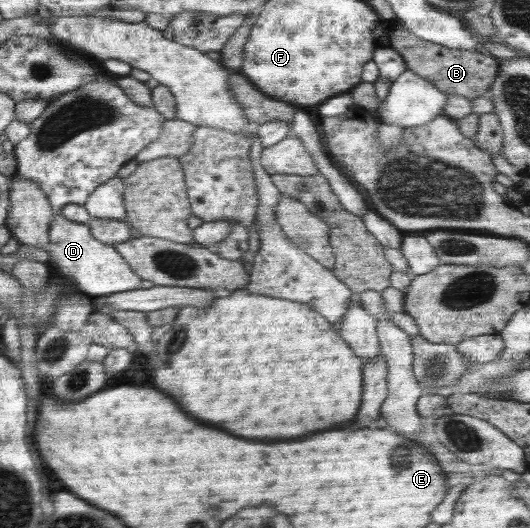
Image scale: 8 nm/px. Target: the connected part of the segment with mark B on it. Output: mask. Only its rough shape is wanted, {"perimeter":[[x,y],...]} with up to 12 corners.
{"perimeter":[[398,23],[390,47],[441,93],[482,97],[497,58],[425,41]]}

